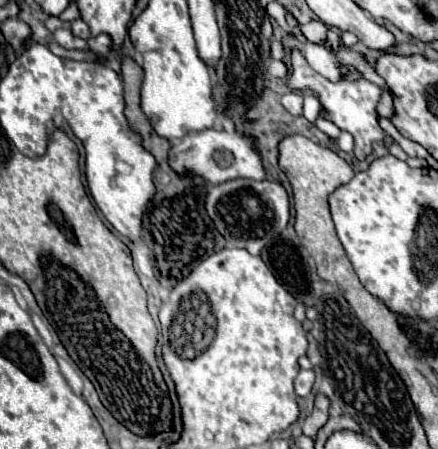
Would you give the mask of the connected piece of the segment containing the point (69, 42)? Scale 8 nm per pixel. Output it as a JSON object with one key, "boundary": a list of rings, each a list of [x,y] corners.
{"boundary":[[[59,28],[55,30],[55,40],[63,46],[63,48],[75,48],[75,50],[85,50],[87,42],[77,38],[69,28]]]}

